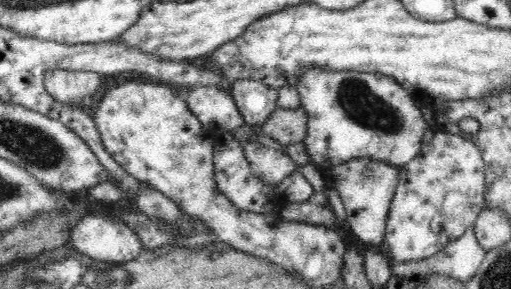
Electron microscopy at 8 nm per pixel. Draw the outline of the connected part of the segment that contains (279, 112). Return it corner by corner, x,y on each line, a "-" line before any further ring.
276,108
266,121
263,121
261,136
268,135
274,141
287,146
303,141
307,136
308,116
304,108
296,109

